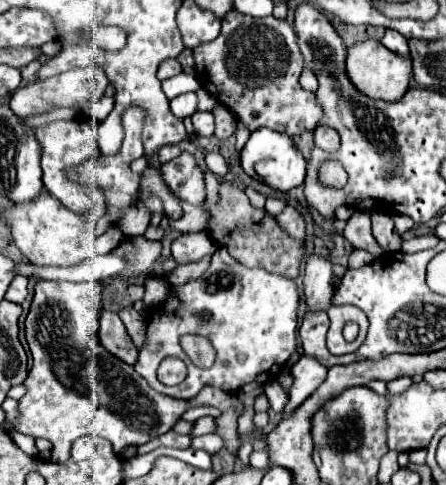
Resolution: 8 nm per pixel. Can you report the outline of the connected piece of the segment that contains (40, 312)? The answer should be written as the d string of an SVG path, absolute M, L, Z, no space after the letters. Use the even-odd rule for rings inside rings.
M38 280L26 318L26 340L34 364L24 380L28 390L20 398L20 420L16 428L32 438L50 440L54 444L54 462L66 462L72 442L86 434L98 434L110 440L114 454L118 454L126 446L140 446L166 434L192 406L210 404L220 410L238 408L242 412L244 404L236 396L214 386L204 386L192 400L176 400L160 394L152 390L132 366L108 354L98 342L100 294L102 286L98 282L74 284Z

